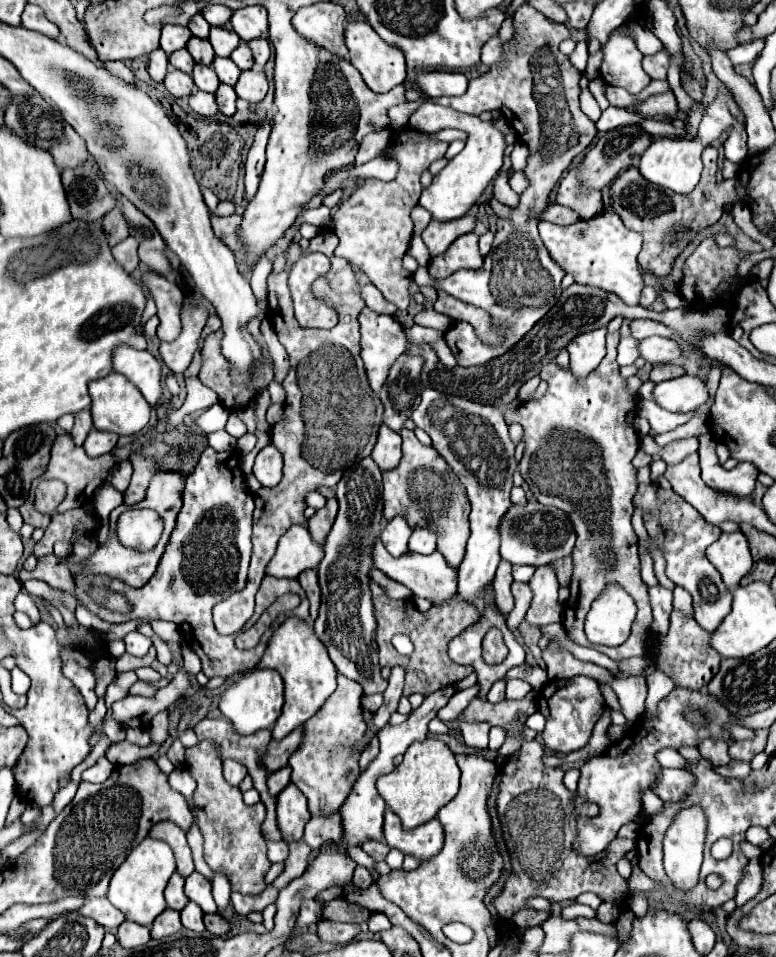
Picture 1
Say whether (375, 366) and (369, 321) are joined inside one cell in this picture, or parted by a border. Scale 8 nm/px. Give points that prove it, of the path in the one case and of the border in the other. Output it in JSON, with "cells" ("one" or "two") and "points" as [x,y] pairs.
{"cells":"one","points":[[379,342]]}

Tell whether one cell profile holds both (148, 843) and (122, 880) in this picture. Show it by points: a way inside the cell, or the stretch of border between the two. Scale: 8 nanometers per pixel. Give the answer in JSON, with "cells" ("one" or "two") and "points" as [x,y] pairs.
{"cells":"one","points":[[142,863]]}

